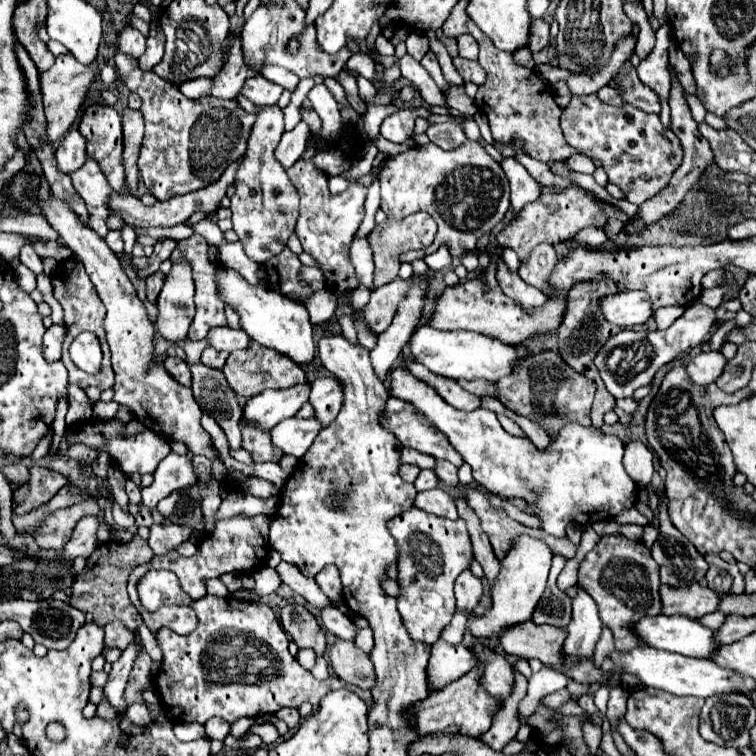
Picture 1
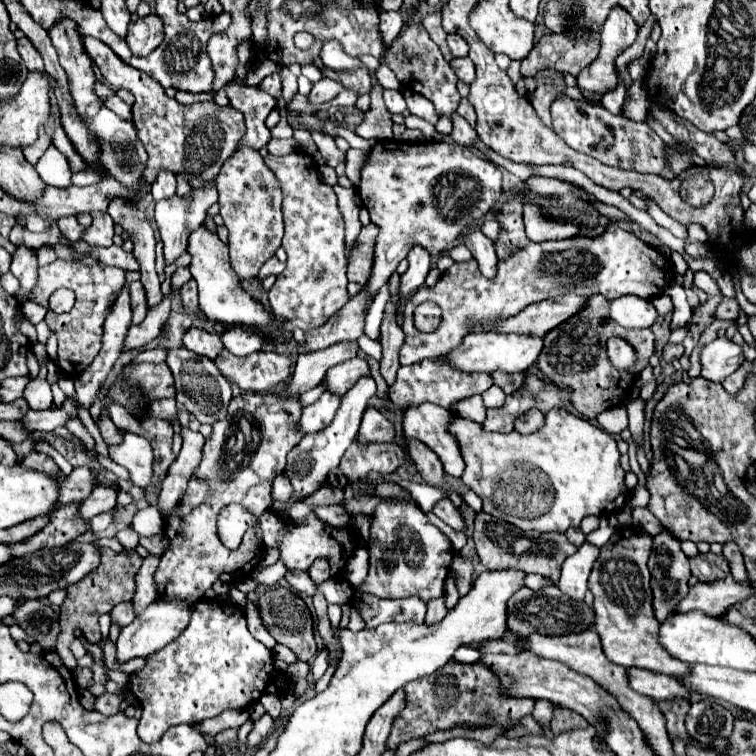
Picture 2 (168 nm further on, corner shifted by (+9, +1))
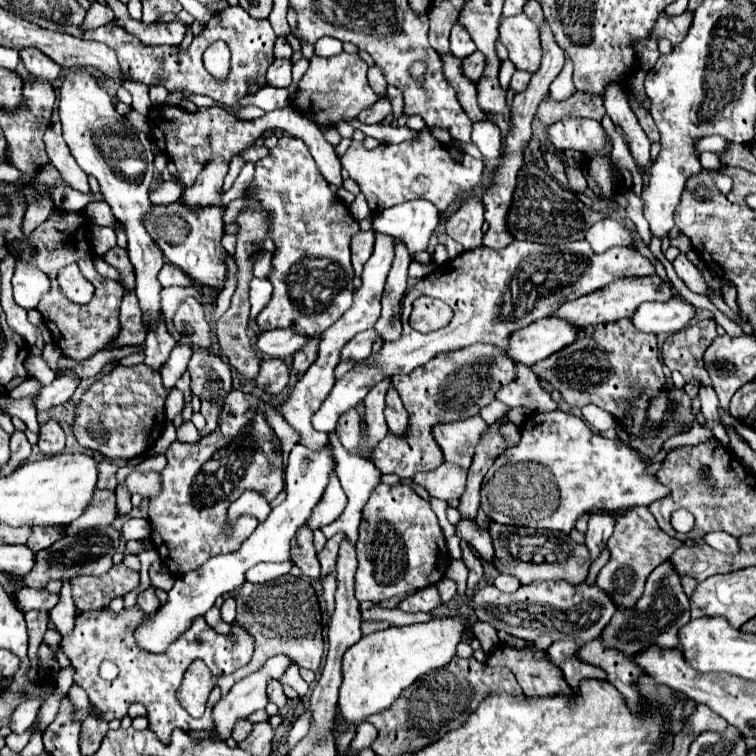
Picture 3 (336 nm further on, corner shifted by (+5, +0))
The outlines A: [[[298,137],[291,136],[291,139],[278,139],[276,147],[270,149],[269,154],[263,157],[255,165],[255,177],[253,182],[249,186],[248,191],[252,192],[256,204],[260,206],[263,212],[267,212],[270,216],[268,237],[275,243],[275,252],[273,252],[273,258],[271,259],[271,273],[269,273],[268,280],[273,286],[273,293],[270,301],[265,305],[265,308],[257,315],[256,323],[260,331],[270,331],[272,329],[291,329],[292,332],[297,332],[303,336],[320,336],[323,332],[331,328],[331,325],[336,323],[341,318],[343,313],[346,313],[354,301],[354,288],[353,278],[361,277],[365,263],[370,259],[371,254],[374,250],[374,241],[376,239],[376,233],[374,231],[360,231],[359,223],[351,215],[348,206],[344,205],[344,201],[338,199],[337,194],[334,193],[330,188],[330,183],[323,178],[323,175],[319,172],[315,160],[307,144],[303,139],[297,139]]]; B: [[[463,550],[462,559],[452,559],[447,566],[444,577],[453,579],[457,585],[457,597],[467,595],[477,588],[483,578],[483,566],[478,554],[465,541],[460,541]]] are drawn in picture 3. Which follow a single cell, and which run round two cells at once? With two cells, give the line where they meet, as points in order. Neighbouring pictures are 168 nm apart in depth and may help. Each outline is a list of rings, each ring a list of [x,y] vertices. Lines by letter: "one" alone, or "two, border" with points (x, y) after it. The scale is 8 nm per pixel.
A: two, border (359, 229), (350, 239), (349, 244), (350, 261), (354, 275)
B: two, border (462, 559), (467, 570), (465, 583), (468, 590)

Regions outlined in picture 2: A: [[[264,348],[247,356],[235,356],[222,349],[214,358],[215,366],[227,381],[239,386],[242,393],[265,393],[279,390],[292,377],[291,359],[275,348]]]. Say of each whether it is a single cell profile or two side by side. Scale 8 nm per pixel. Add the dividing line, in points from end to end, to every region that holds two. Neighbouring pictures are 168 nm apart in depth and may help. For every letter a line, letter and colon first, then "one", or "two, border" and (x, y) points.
A: one

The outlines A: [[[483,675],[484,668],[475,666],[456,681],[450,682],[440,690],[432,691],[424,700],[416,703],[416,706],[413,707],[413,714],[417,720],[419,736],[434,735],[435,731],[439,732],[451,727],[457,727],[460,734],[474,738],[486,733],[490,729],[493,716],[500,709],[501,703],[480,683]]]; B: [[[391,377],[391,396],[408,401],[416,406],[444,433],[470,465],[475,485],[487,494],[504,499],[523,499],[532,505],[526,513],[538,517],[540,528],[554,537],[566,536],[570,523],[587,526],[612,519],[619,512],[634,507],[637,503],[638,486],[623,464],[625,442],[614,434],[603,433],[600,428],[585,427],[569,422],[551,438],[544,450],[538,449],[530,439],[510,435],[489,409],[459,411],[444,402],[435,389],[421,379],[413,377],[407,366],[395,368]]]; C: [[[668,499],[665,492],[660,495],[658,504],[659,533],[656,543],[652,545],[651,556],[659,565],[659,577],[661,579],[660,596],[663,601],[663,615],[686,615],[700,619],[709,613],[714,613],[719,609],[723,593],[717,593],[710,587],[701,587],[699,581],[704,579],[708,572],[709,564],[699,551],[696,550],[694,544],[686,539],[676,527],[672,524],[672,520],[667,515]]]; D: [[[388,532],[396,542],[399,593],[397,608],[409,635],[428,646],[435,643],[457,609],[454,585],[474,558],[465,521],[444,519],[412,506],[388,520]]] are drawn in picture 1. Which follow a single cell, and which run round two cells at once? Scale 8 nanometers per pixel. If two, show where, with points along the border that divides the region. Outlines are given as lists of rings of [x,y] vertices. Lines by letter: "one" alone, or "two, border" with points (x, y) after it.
A: one
B: one
C: two, border (697, 583), (693, 582), (682, 587), (669, 587), (666, 584), (661, 584)
D: one

